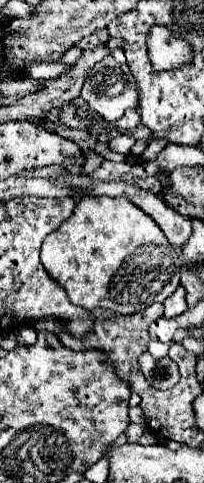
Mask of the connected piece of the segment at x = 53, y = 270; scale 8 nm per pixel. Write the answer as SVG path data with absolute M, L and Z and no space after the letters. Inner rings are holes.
M79 198L75 212L63 222L55 232L51 232L41 246L41 264L47 274L65 288L69 300L77 306L93 310L97 306L111 310L115 314L133 314L145 310L155 302L165 302L165 298L179 286L179 254L167 242L161 228L143 214L133 202L125 198Z

